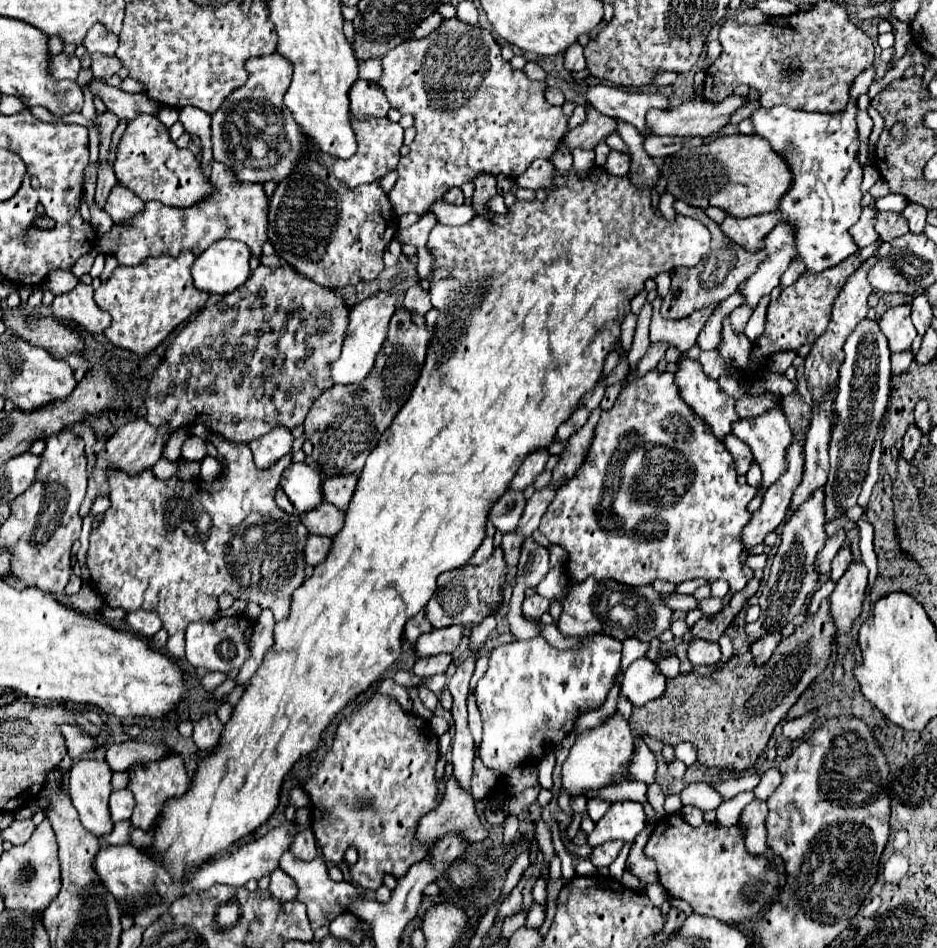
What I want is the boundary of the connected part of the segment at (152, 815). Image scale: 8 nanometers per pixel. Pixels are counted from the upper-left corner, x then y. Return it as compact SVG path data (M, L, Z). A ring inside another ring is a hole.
M177 752L169 754L169 758L161 758L161 762L135 764L127 772L129 772L127 788L133 792L135 802L137 802L135 810L133 810L133 816L131 816L131 822L133 822L133 826L139 826L143 830L151 828L151 824L155 822L155 818L157 818L157 814L159 814L159 810L161 810L161 806L167 798L185 794L185 790L189 786L189 776L187 776L187 770L185 770L185 762L183 762L181 754L177 754Z

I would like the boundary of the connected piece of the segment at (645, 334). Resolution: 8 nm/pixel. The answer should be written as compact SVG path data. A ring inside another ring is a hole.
M649 302L643 304L639 316L637 316L637 328L635 328L635 338L633 338L633 346L631 352L627 354L627 360L631 368L635 368L635 362L641 358L641 354L647 352L649 348L649 320L651 320L651 312L653 306Z

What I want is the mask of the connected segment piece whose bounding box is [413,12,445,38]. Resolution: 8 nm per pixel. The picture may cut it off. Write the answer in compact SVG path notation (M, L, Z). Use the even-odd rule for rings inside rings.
M439 12L437 14L431 14L425 22L421 22L421 26L417 26L417 30L413 30L413 36L415 38L429 36L433 30L437 30L437 26L441 26L441 20L445 20L445 18Z

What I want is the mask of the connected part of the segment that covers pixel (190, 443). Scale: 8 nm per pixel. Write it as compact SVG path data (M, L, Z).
M189 436L183 446L181 446L181 458L185 460L203 460L207 456L207 450L205 450L205 440L199 438L199 436Z

